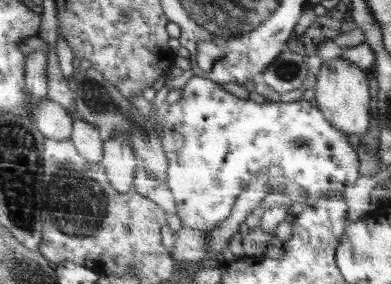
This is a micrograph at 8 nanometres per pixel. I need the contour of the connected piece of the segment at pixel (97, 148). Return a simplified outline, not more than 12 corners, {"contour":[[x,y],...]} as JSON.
{"contour":[[82,119],[74,120],[68,145],[92,163],[103,158],[98,129]]}

